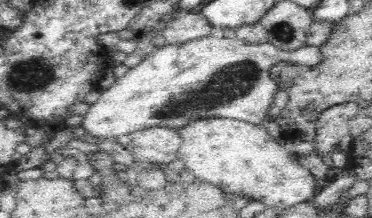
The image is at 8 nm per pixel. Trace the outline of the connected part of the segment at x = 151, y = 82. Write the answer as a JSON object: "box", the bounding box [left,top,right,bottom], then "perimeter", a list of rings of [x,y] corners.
{"box":[83,38,325,136],"perimeter":[[[205,38],[191,40],[179,45],[165,45],[151,52],[135,68],[130,69],[125,76],[116,80],[108,90],[104,90],[89,111],[83,117],[83,128],[93,135],[119,136],[137,132],[147,128],[165,126],[179,128],[191,118],[199,116],[221,116],[233,118],[253,125],[260,125],[267,118],[267,112],[280,86],[273,79],[272,70],[278,65],[291,64],[301,68],[318,68],[325,62],[322,49],[317,46],[306,46],[302,50],[289,53],[267,42],[246,42],[241,38]]]}

